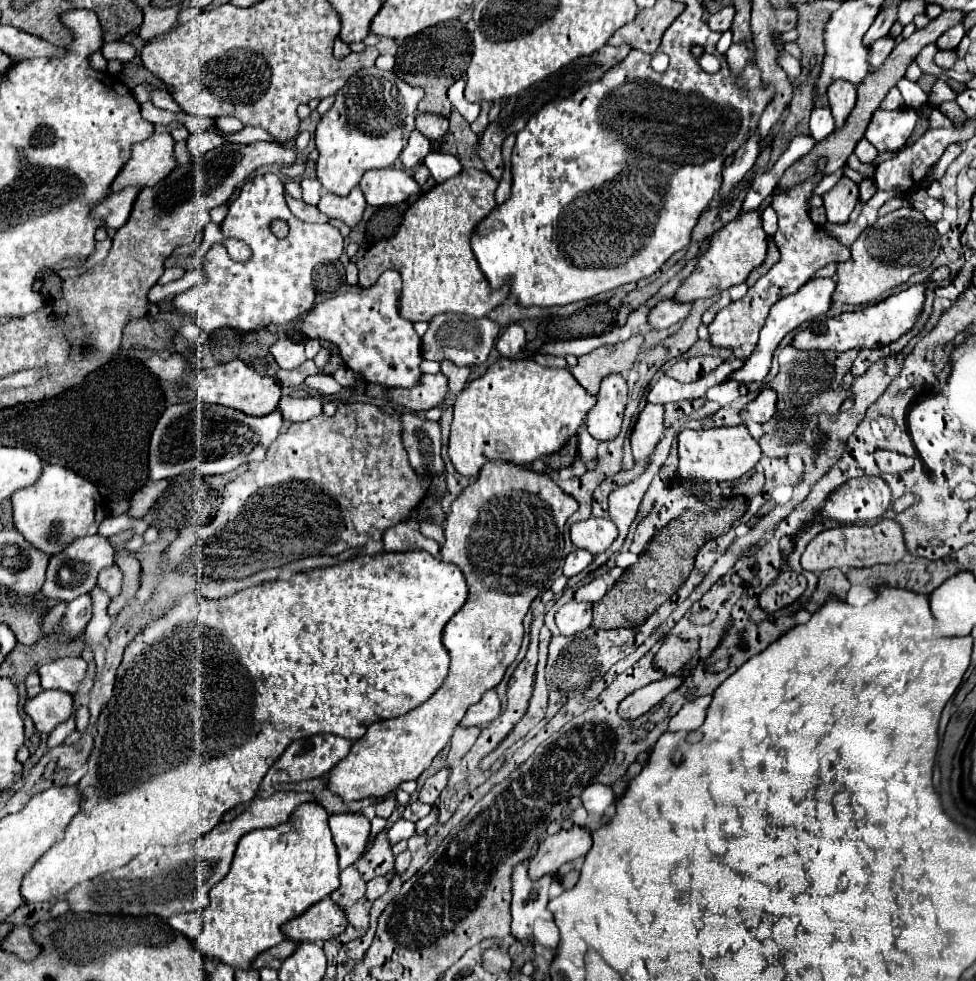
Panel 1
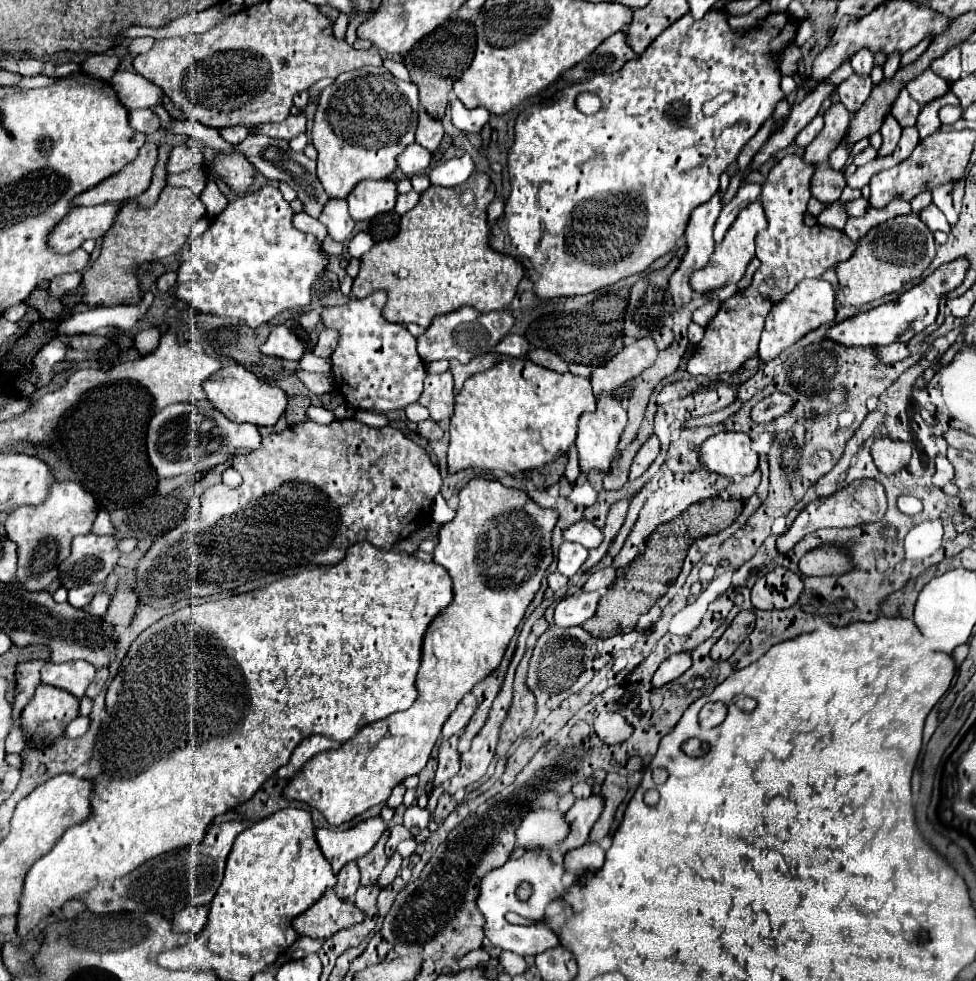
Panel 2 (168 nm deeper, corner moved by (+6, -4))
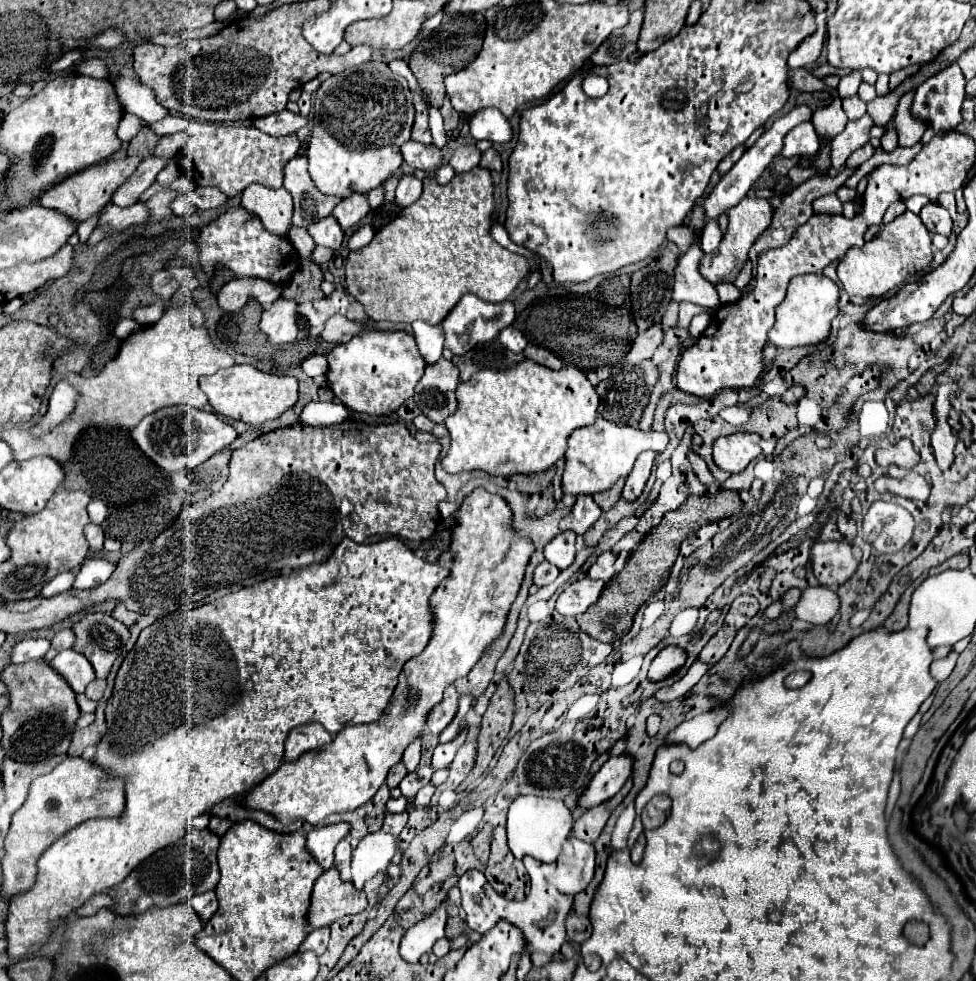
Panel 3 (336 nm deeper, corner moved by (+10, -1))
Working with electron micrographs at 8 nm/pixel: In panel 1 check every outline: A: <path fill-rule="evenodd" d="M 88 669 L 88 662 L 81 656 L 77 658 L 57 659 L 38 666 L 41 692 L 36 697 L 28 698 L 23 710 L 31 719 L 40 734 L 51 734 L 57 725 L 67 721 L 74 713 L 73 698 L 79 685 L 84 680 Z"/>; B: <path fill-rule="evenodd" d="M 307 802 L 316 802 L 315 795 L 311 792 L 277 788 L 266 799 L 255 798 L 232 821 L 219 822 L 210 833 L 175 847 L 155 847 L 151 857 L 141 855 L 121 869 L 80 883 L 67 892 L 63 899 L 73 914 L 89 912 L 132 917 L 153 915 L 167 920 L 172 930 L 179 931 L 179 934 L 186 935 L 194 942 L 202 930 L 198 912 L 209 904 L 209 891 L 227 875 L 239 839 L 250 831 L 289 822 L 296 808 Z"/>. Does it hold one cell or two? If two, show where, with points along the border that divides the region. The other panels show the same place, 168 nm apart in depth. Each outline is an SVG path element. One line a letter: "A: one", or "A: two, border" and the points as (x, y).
A: two, border (42, 690), (58, 689), (69, 692), (72, 695)
B: two, border (197, 912), (181, 912), (172, 915), (167, 920)

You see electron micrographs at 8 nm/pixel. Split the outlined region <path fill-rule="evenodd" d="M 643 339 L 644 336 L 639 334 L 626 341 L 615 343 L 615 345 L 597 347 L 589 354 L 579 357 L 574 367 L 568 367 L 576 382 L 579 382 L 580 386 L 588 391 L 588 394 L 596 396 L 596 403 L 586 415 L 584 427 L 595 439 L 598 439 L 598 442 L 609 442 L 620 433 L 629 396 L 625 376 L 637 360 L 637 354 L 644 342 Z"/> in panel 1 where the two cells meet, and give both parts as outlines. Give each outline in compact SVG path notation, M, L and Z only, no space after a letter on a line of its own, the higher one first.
M639 334L615 345L597 347L589 354L579 357L574 367L568 367L569 371L588 394L596 396L605 376L611 374L626 376L632 369L643 339L644 336Z
M611 374L602 379L596 403L586 415L584 425L598 442L609 442L620 433L628 396L624 375Z

